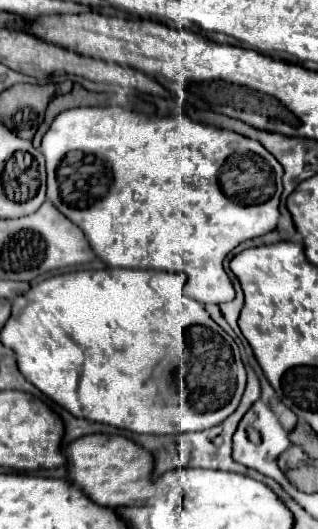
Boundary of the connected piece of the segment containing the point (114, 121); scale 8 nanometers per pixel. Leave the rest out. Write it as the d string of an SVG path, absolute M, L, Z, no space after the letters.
M121 106L71 108L71 110L61 112L53 120L51 128L43 136L41 152L47 160L47 198L53 202L53 206L59 208L59 212L63 212L71 222L75 222L85 232L93 252L103 262L107 262L109 266L119 266L119 268L153 268L153 270L185 272L187 274L187 294L193 296L201 304L223 304L223 302L231 302L235 298L235 288L231 284L231 278L223 270L225 256L233 248L237 248L241 242L275 230L275 226L281 218L279 202L281 202L281 192L283 192L283 184L281 184L283 166L277 162L277 158L271 152L267 152L261 146L261 142L241 136L233 130L209 126L209 140L205 140L205 144L193 144L193 140L189 140L189 136L177 136L177 132L173 132L173 120L169 120L169 116L165 116L165 118L147 116L141 112L125 110Z

